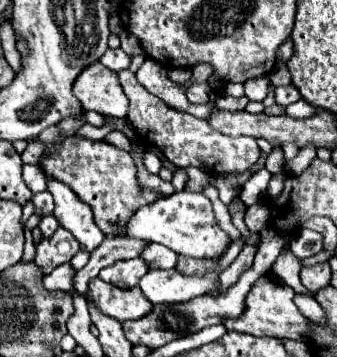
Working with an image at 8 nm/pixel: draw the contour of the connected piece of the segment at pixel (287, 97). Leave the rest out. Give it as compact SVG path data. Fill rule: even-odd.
M286 85L286 87L276 87L276 103L282 107L288 107L292 103L296 103L300 99L298 89L294 89L294 85Z

